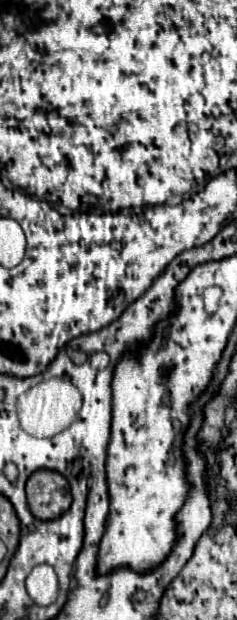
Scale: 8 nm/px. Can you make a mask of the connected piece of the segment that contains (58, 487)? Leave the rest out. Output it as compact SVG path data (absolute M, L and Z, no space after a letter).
M50 469L34 471L26 481L28 507L38 521L58 519L70 509L72 495L66 477Z

